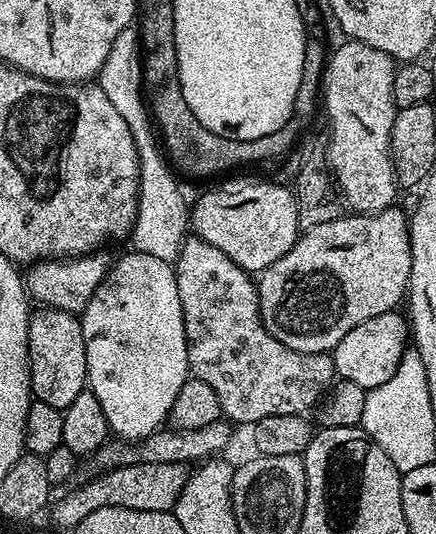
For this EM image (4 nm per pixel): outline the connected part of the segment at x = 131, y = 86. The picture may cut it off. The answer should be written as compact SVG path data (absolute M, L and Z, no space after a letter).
M130 28L119 32L115 44L111 44L111 52L107 52L107 60L99 75L99 85L103 92L107 92L107 100L115 104L119 116L127 120L137 145L141 175L137 197L137 220L131 235L132 249L138 254L159 256L159 260L176 263L181 246L191 230L191 206L188 201L185 203L185 194L181 191L176 176L173 175L174 167L159 149L154 131L151 129L151 118L147 113L147 103L143 97L141 52L141 39L136 29Z

